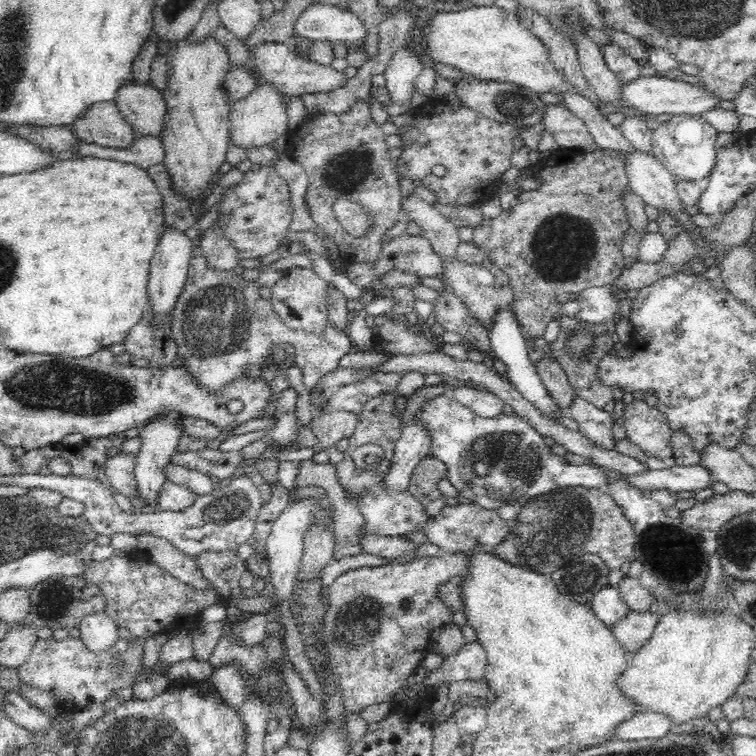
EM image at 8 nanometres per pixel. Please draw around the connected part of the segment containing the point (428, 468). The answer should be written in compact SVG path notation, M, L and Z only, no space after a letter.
M428 455L414 467L408 489L423 505L441 496L438 483L448 474L448 467L434 455Z

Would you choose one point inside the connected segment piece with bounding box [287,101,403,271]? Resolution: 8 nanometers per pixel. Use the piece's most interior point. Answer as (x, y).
(346, 156)

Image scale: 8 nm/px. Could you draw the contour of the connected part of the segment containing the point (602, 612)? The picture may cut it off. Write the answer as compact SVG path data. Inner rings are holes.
M610 586L596 592L589 605L595 616L608 627L618 624L631 611L631 606L620 598L619 591Z

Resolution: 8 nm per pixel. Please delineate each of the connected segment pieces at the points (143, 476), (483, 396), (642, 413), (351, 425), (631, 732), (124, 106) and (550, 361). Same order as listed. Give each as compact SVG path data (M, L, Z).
M179 412L156 414L144 426L139 437L141 447L135 460L135 483L138 496L146 499L146 505L156 505L162 485L166 482L164 468L171 462L171 456L176 452L176 446L181 436L184 436L184 428L180 426Z
M456 387L452 390L452 396L482 418L496 418L503 414L505 402L495 394L482 391L480 388Z
M641 395L625 406L622 423L627 438L640 447L640 450L648 457L666 458L672 456L671 432L669 425L664 420L664 414L648 405Z
M340 409L324 414L322 418L314 418L310 427L324 448L332 448L342 438L350 438L358 423L359 416L356 413Z
M642 710L634 714L627 722L622 722L616 728L616 736L612 738L618 740L640 740L662 738L673 724L666 714Z
M132 81L120 88L114 102L128 124L142 136L159 137L165 130L167 103L163 92L155 87Z
M546 356L535 365L537 374L543 382L544 389L547 390L552 401L560 409L568 408L574 402L577 394L573 386L569 384L567 374L560 366L560 363L552 356Z

